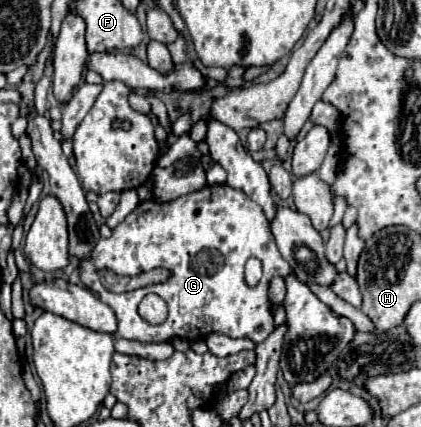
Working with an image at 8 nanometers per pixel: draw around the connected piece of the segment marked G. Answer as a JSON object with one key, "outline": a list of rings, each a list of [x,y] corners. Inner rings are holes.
{"outline":[[[227,184],[221,186],[205,186],[203,190],[179,196],[171,202],[155,202],[145,200],[141,202],[111,234],[111,238],[101,238],[91,256],[79,264],[79,278],[81,282],[93,290],[107,306],[117,316],[117,330],[115,338],[129,338],[129,340],[139,340],[139,342],[167,342],[173,338],[185,338],[185,340],[203,340],[207,334],[219,330],[221,334],[227,334],[231,338],[249,338],[255,344],[263,342],[273,326],[273,314],[271,314],[271,300],[269,300],[269,282],[273,276],[287,276],[291,272],[291,266],[283,260],[279,254],[273,234],[269,230],[269,222],[257,202],[253,202],[245,192],[235,190]],[[255,256],[263,264],[263,278],[257,286],[249,288],[243,280],[243,268],[245,262]],[[157,266],[163,266],[173,272],[171,280],[165,284],[155,284],[147,286],[141,290],[125,292],[125,294],[113,294],[107,292],[99,280],[99,270],[113,270],[119,276],[138,276],[141,272],[153,270]],[[149,292],[159,294],[167,306],[169,306],[169,316],[163,324],[149,324],[137,314],[137,304],[141,302],[143,296]]]}

